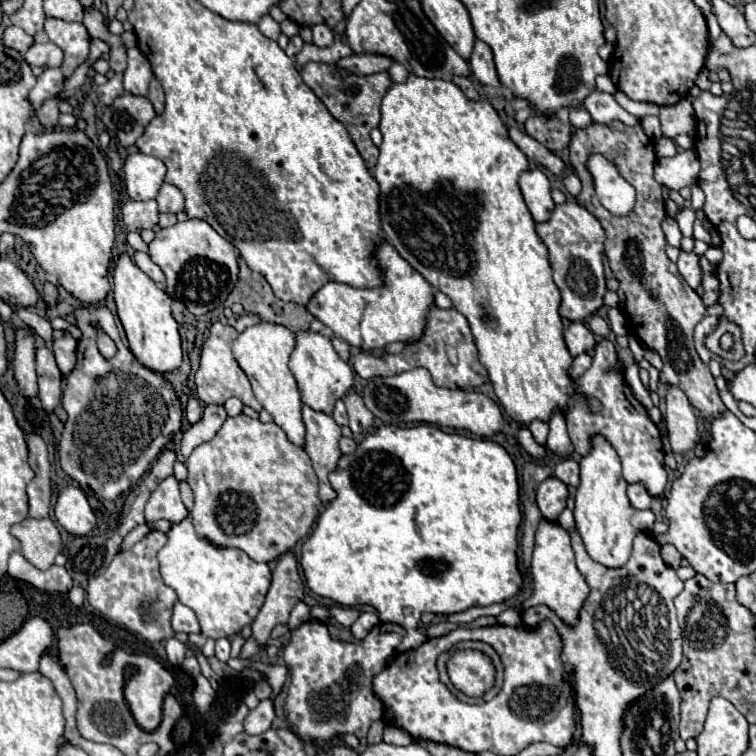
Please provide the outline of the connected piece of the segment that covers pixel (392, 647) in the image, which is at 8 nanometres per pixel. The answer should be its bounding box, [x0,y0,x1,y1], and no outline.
[285,620,405,742]

